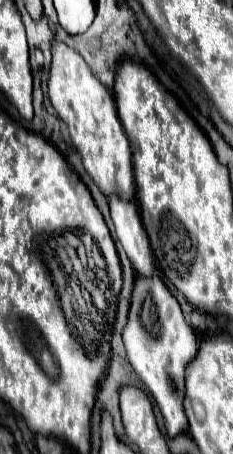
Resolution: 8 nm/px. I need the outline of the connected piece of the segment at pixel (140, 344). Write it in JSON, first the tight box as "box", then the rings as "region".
{"box":[124,275,198,437],"region":[[[158,275],[138,277],[134,283],[134,297],[130,303],[130,315],[124,329],[124,345],[132,369],[140,381],[150,389],[170,437],[184,433],[188,429],[188,419],[184,413],[184,371],[188,363],[196,357],[198,341],[194,329],[186,323],[178,301],[166,289]]]}

